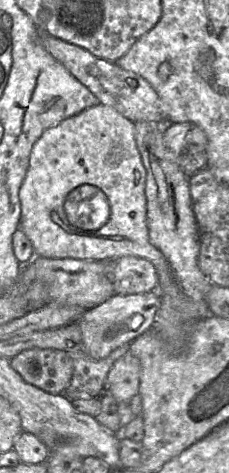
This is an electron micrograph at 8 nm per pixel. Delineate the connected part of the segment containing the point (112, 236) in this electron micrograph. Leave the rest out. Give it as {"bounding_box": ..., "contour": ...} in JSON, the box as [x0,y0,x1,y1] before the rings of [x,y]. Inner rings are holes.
{"bounding_box":[19,106,200,354],"contour":[[[109,106],[91,107],[47,130],[35,143],[19,192],[20,228],[31,240],[36,254],[44,258],[107,262],[137,257],[150,261],[158,273],[157,292],[161,296],[161,307],[153,332],[163,340],[171,353],[186,354],[189,327],[197,321],[200,306],[194,305],[186,297],[167,258],[150,240],[146,181],[147,171],[136,144],[135,124]]]}

